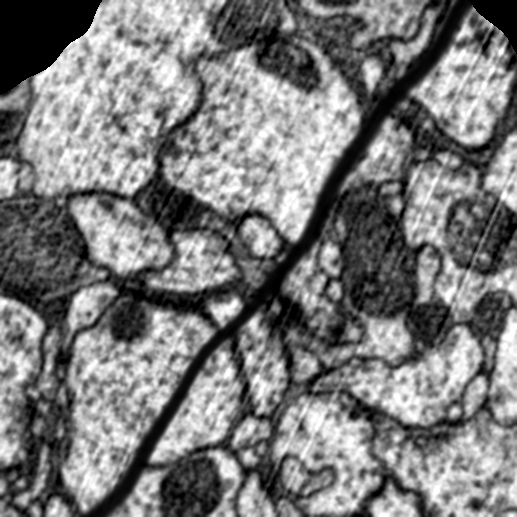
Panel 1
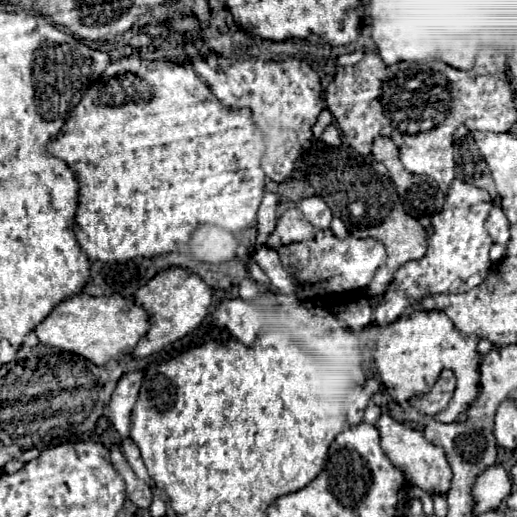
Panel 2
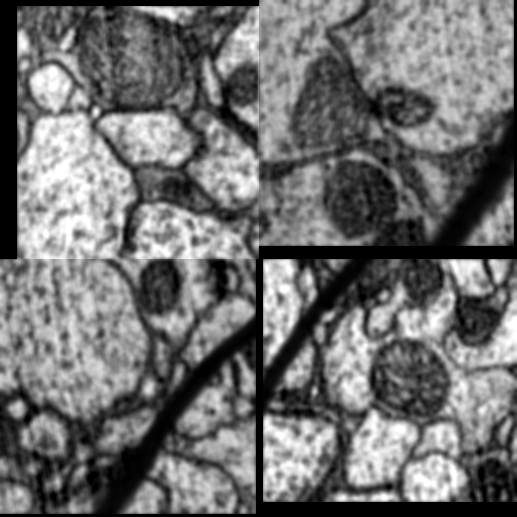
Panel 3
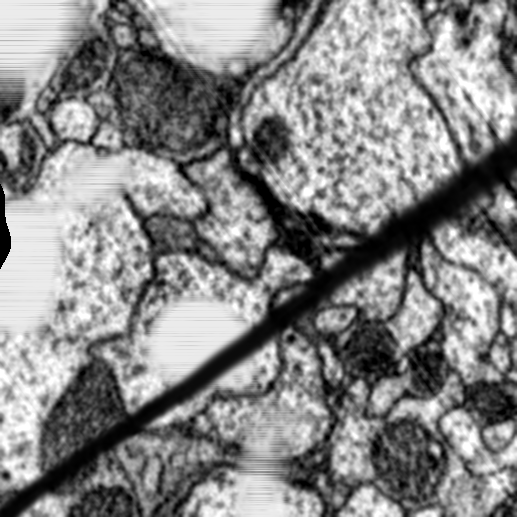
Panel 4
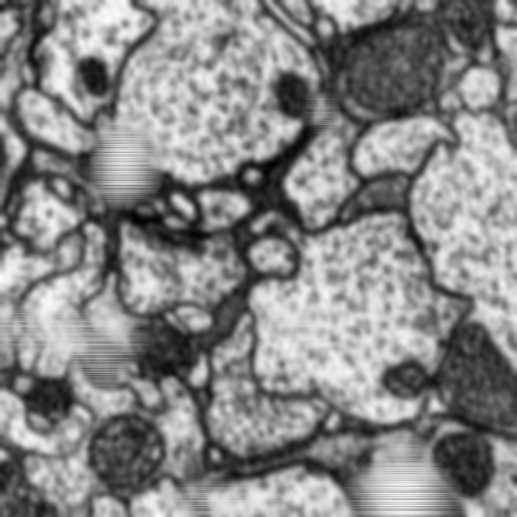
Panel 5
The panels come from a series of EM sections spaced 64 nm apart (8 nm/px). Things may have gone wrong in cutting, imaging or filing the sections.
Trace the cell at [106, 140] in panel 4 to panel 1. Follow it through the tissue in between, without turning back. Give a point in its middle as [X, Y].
[26, 174]

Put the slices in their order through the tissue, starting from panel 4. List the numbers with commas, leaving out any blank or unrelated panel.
4, 5, 3, 2, 1

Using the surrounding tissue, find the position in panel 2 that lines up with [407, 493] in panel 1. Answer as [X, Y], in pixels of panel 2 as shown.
[511, 345]

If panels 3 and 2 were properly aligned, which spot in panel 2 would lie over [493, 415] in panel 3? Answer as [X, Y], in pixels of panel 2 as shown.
[502, 82]

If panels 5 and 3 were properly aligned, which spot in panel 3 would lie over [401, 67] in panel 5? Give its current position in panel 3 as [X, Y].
[129, 62]

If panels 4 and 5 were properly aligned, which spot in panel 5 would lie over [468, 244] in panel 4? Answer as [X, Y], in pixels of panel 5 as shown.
[51, 255]

